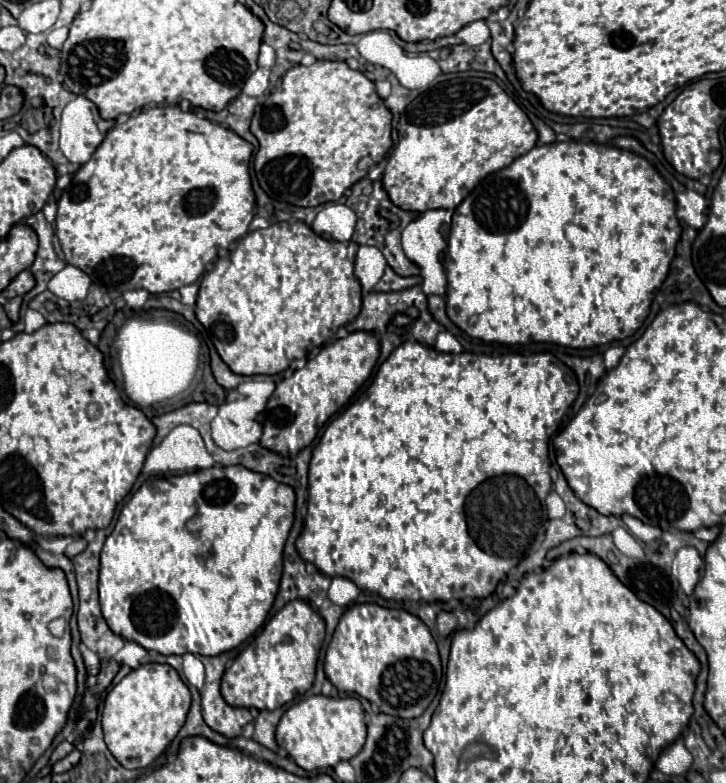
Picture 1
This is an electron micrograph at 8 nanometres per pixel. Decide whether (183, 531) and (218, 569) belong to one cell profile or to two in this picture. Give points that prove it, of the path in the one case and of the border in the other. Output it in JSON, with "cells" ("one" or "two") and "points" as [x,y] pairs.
{"cells":"one","points":[[215,567]]}

